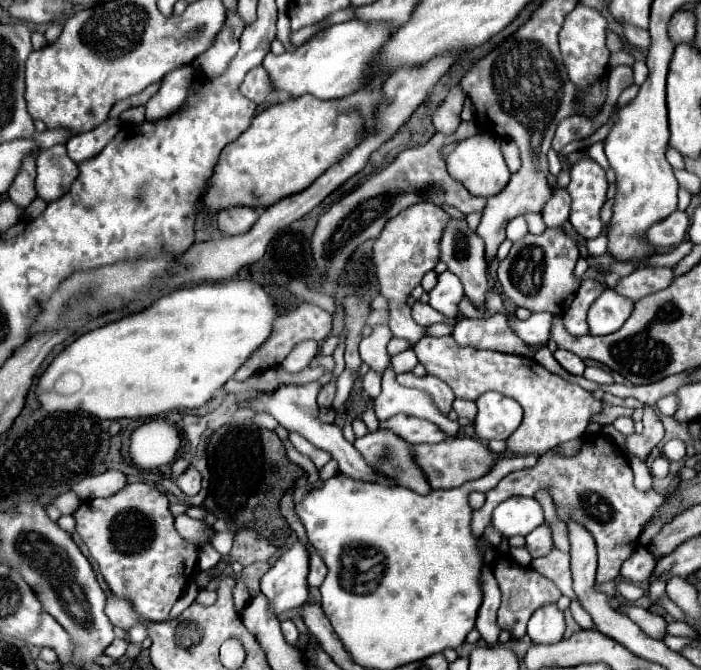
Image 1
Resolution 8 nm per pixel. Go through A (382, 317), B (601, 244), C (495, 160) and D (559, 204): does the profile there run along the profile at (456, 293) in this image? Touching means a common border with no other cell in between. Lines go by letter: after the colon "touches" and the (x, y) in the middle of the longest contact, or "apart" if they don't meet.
A: apart
B: apart
C: apart
D: apart

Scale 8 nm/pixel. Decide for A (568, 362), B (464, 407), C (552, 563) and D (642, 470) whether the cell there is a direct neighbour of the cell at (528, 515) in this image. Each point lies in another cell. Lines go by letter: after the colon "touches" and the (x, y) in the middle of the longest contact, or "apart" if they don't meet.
A: apart
B: apart
C: apart
D: apart

